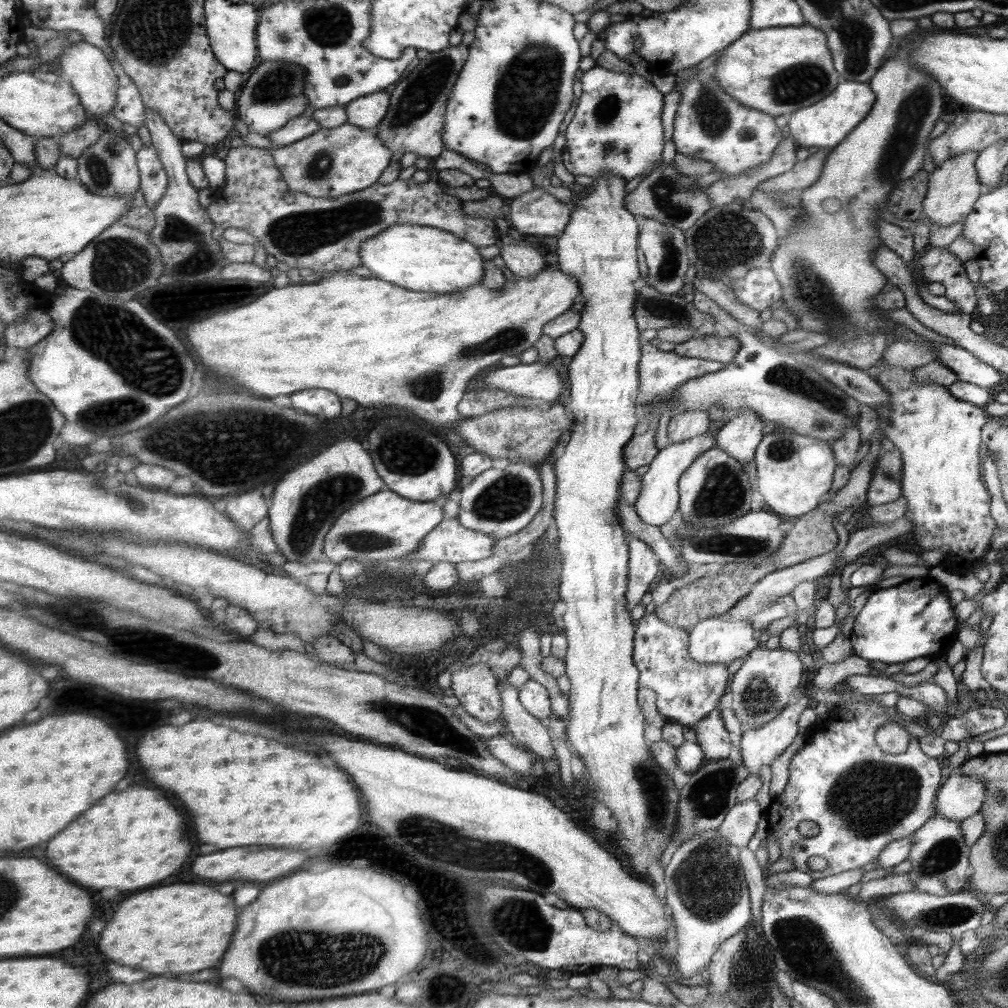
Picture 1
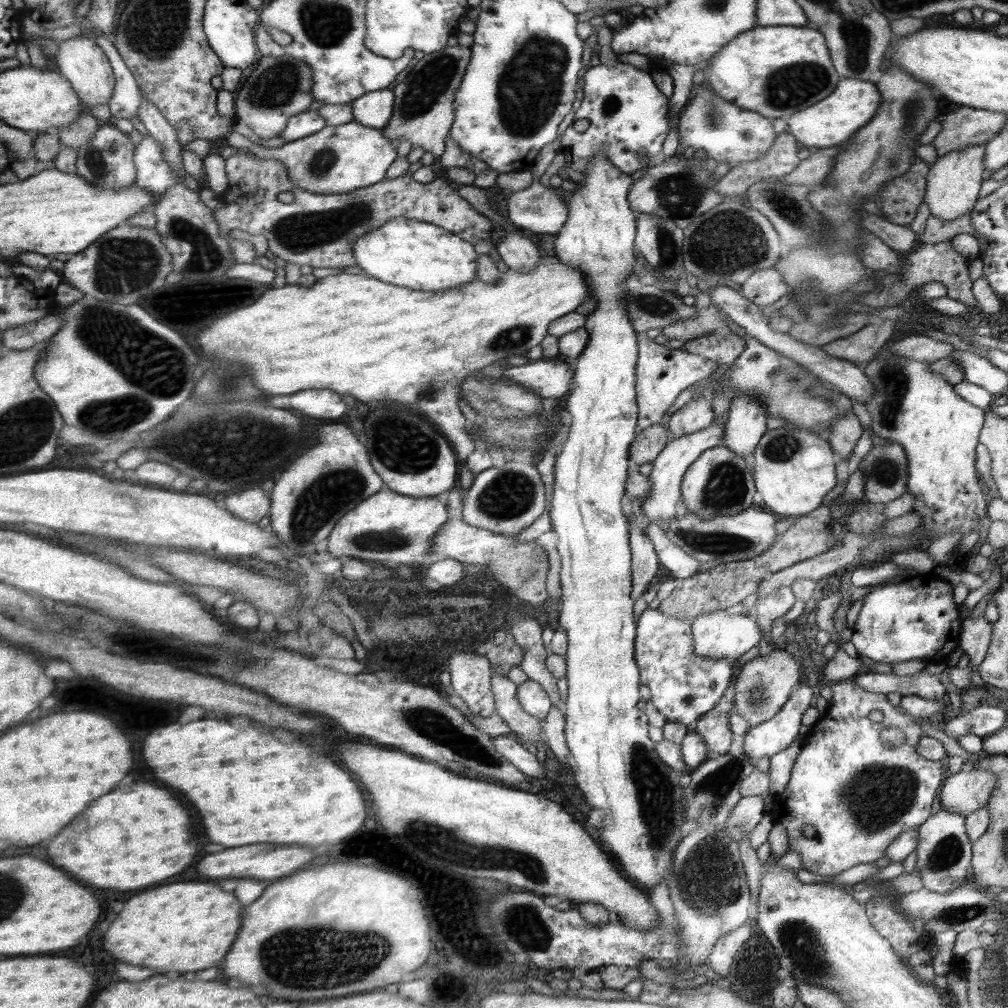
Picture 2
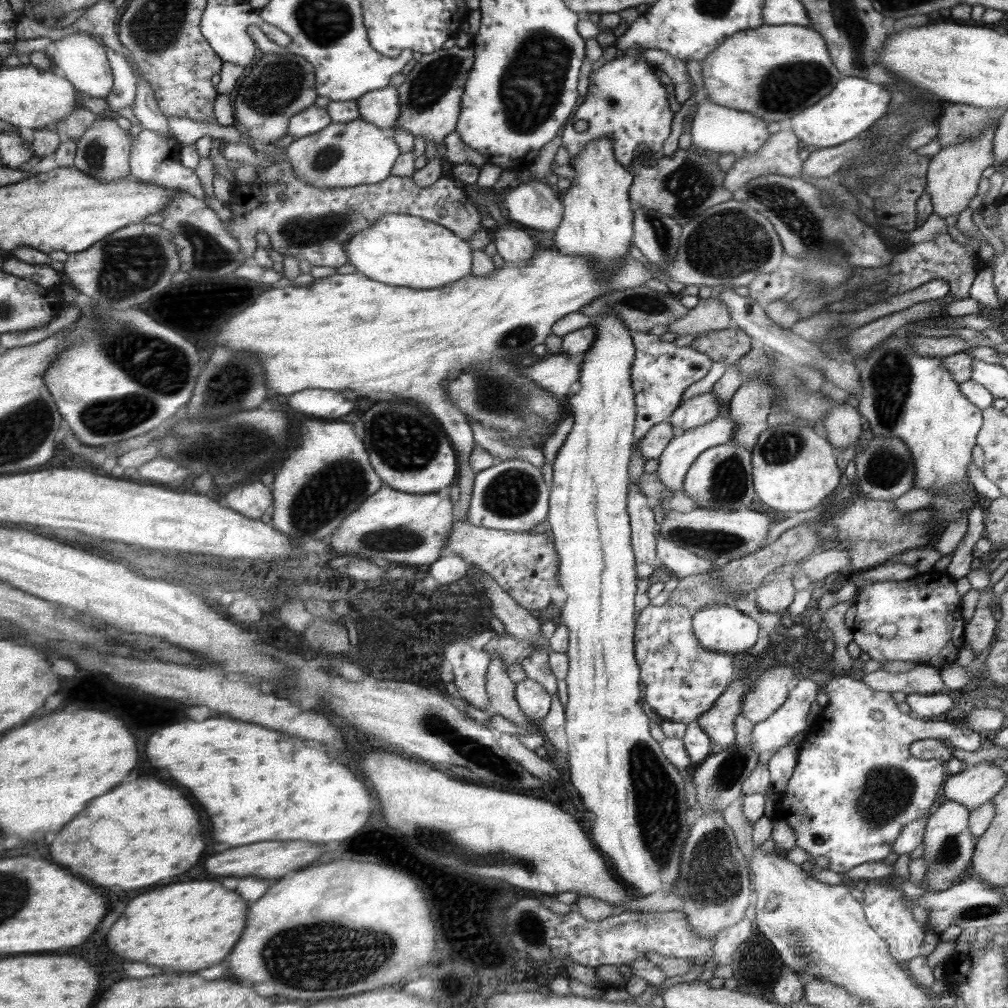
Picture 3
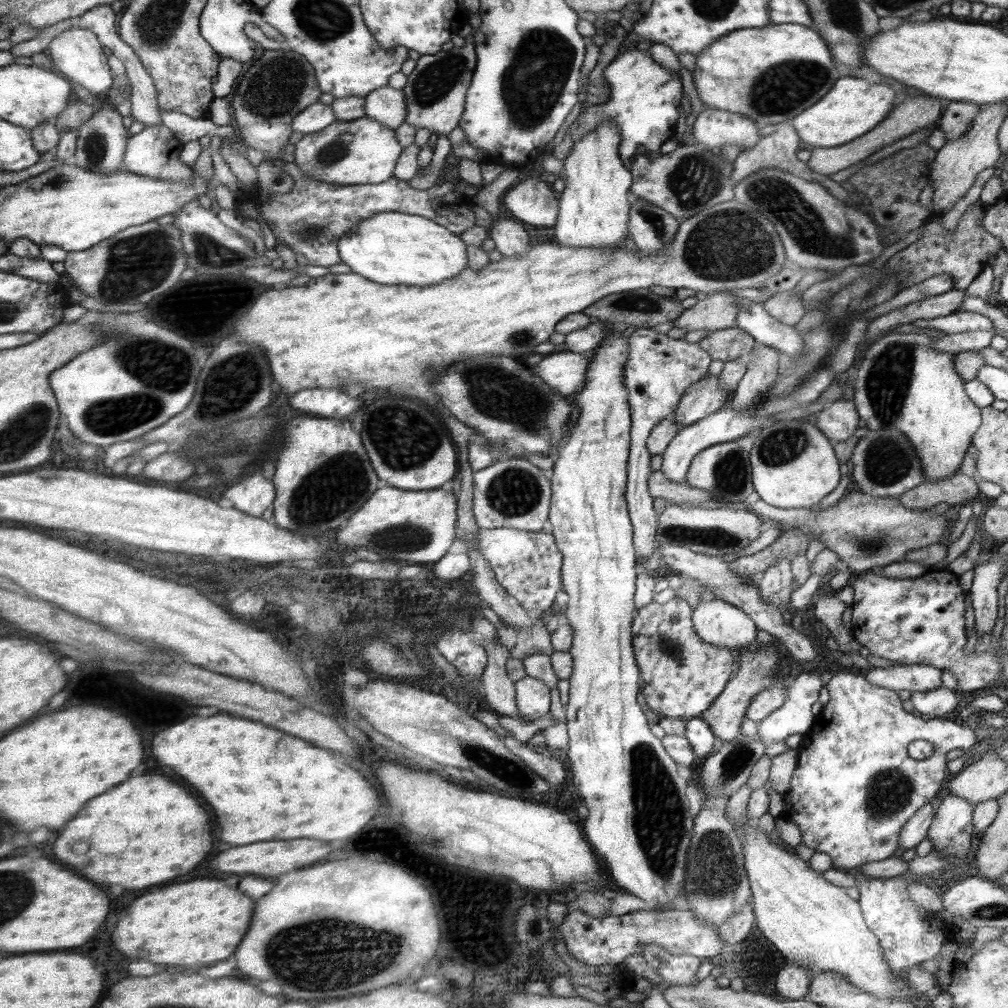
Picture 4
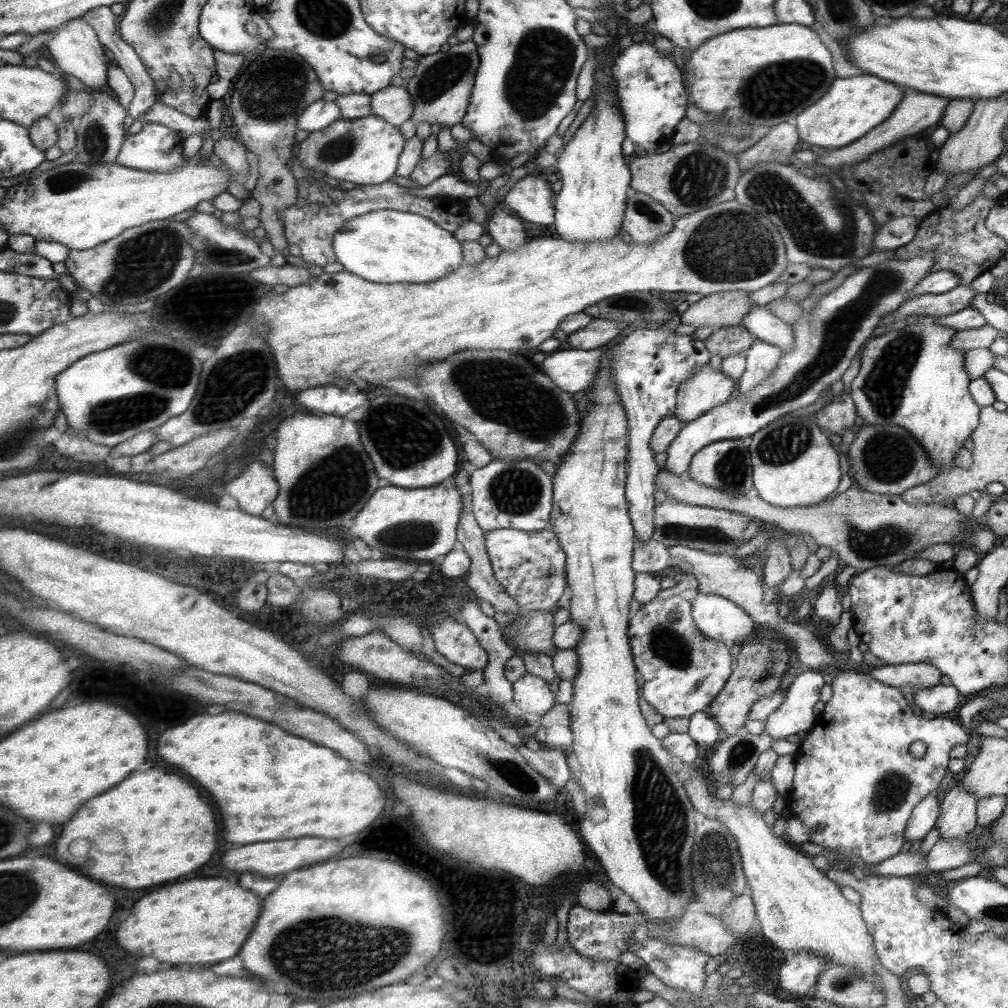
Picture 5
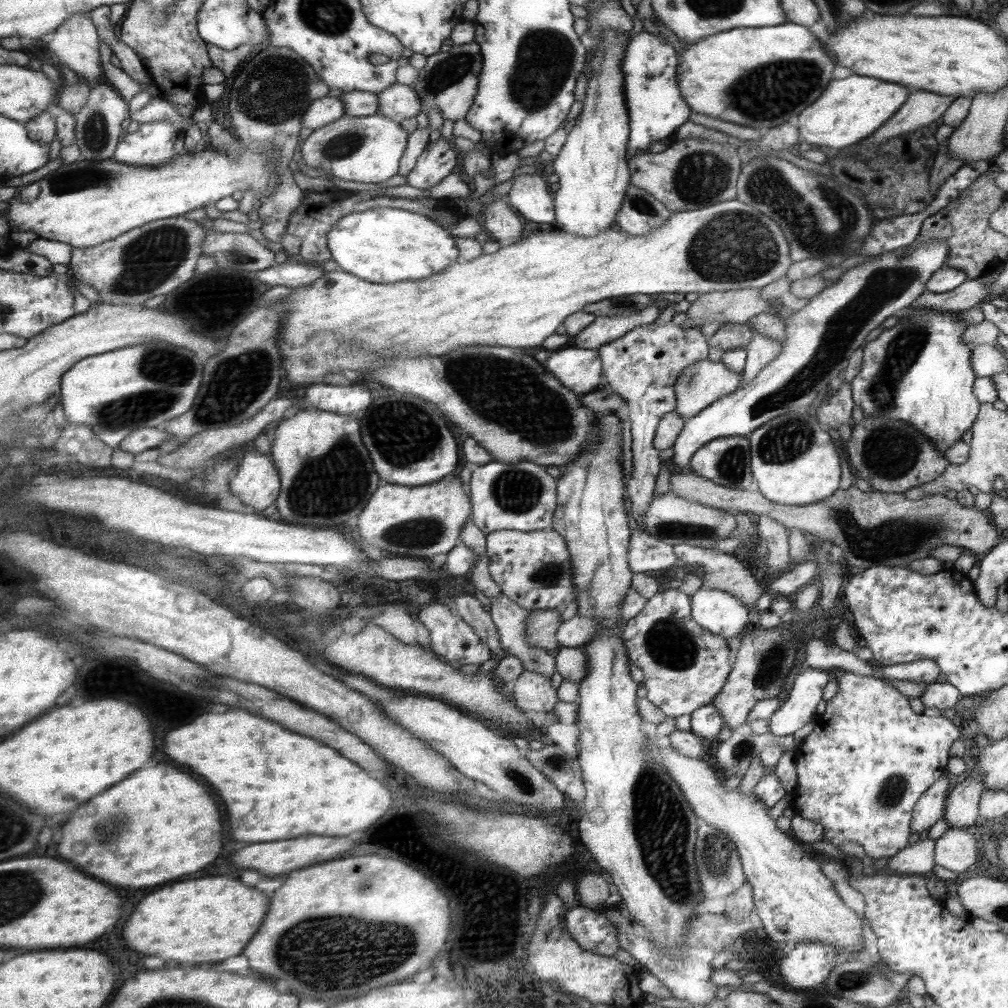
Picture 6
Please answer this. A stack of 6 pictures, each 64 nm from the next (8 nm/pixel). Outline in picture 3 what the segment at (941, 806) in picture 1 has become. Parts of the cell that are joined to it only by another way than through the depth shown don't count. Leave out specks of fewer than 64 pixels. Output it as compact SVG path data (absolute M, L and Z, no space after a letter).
M982 762L977 766L964 766L959 773L946 781L946 801L958 802L972 812L992 801L1006 786L1007 774L997 762Z

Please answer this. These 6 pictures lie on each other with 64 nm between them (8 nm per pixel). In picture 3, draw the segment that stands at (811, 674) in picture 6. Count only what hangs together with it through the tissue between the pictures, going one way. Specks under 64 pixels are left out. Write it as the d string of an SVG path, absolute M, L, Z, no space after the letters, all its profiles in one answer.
M802 678L785 705L773 717L755 726L751 744L748 746L759 754L766 751L776 753L784 746L788 746L792 737L800 732L808 731L811 728L808 723L808 714L820 690L821 686L818 682Z

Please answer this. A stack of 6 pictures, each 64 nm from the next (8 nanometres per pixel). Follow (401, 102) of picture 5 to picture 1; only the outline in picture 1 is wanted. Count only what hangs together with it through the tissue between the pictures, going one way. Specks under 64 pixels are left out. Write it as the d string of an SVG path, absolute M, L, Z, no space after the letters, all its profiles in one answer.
M385 91L357 98L344 107L348 115L346 122L373 131L384 118L388 106L390 106L390 95Z

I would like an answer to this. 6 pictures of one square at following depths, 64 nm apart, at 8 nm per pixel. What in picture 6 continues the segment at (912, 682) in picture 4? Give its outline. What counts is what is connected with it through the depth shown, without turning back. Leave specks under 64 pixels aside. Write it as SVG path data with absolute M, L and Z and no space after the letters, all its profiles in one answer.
M918 659L909 663L893 664L890 666L881 666L880 675L884 675L887 680L896 680L916 682L916 683L934 683L941 673L941 667L937 662L930 659Z

